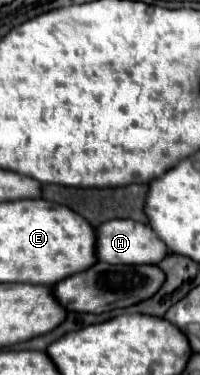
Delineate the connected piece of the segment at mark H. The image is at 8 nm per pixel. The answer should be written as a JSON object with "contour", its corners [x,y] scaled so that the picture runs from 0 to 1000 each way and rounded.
{"contour":[[[540,587],[470,608],[480,688],[540,704],[780,704],[830,683],[820,645],[730,603],[670,587]]]}

